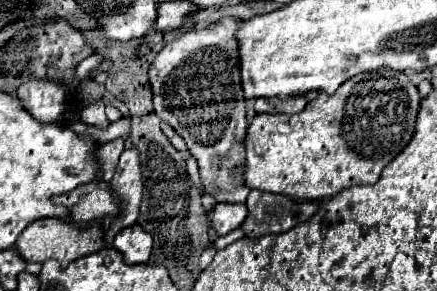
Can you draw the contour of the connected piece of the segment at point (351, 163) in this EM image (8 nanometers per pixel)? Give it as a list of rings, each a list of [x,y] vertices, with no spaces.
[[[376,69],[340,85],[336,95],[318,95],[298,115],[256,115],[246,133],[246,185],[286,197],[322,199],[354,185],[368,185],[380,179],[382,169],[410,143],[420,109],[420,93],[404,71]]]

